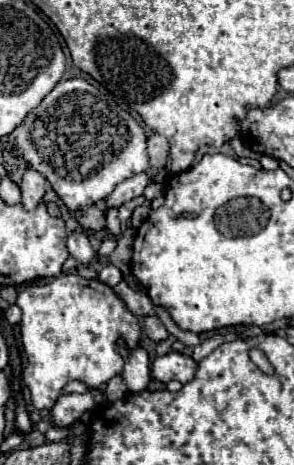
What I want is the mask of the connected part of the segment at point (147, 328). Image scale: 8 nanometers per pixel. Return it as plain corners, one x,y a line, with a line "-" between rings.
146,316
146,320
144,320
144,332
148,334
148,338
152,342
162,342
162,340
166,340
170,336
158,316

